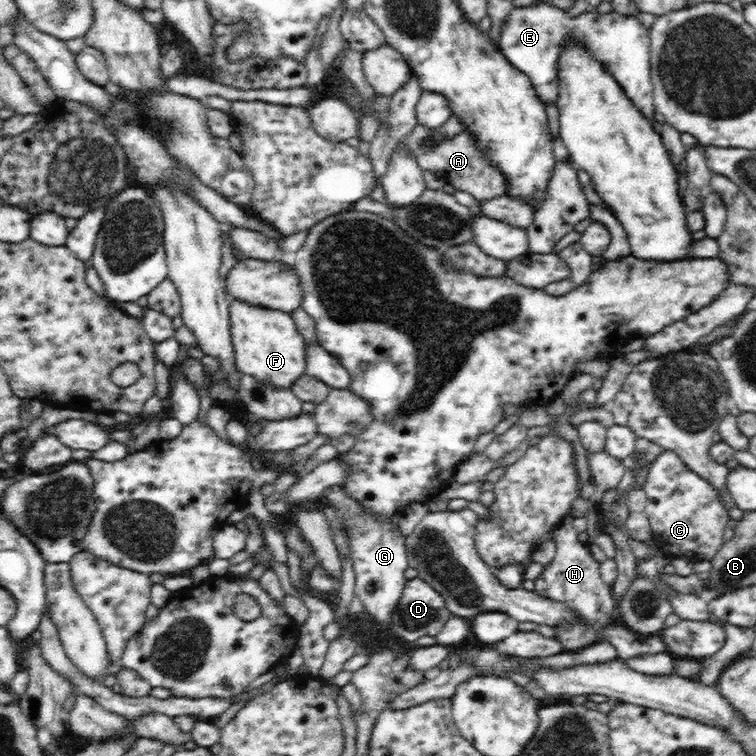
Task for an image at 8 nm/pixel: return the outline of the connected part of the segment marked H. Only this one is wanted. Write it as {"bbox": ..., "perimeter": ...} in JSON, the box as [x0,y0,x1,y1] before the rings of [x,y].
{"bbox":[534,516,617,652],"perimeter":[[[571,516],[565,517],[552,534],[556,542],[556,556],[545,566],[540,577],[534,580],[534,592],[558,602],[564,602],[565,608],[573,612],[576,622],[562,622],[554,626],[556,640],[565,652],[573,652],[590,647],[603,640],[603,631],[613,624],[612,615],[617,612],[617,600],[612,594],[611,585],[606,585],[600,575],[600,562],[592,557],[588,543],[581,539],[575,530]]]}

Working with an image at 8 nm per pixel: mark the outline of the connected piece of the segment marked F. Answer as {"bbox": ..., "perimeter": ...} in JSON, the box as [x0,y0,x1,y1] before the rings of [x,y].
{"bbox":[228,299,307,389],"perimeter":[[[243,299],[242,302],[232,300],[228,312],[233,358],[237,370],[275,388],[290,389],[290,386],[306,372],[307,349],[306,340],[298,333],[290,312],[256,305]]]}

